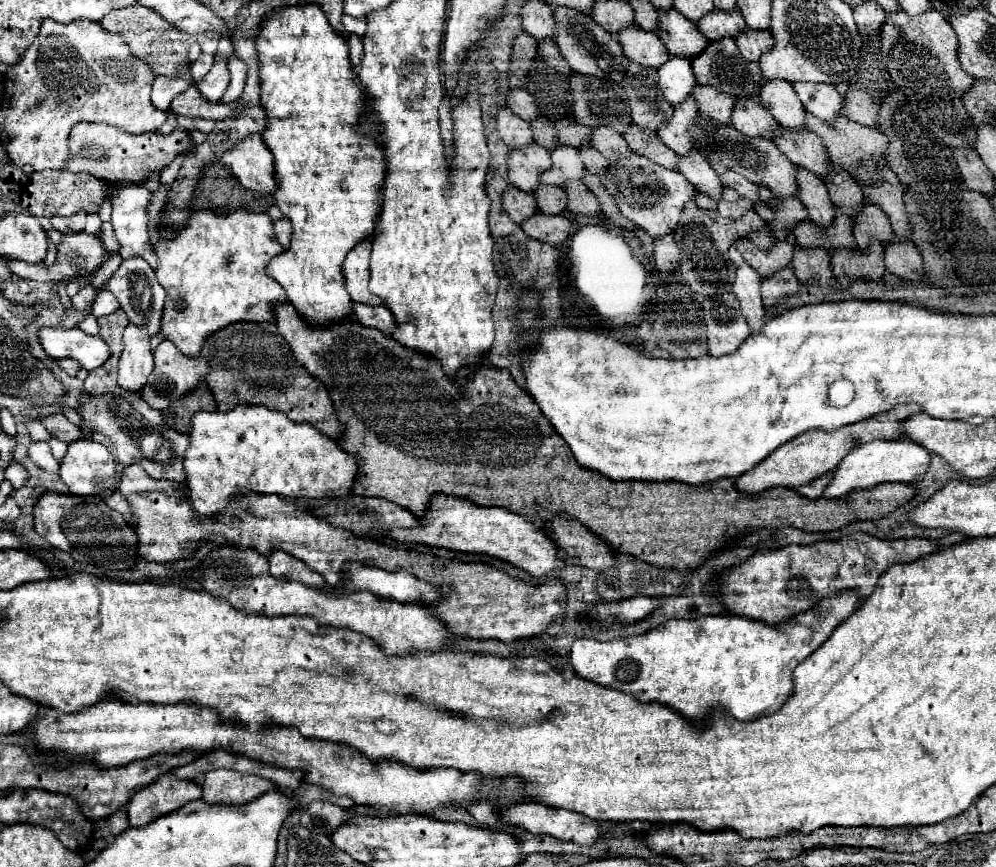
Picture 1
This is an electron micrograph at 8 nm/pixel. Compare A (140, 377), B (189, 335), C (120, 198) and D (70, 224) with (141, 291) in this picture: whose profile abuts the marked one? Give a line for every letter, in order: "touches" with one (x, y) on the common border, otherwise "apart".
A: touches (141, 325)
B: touches (164, 301)
C: touches (138, 256)
D: apart

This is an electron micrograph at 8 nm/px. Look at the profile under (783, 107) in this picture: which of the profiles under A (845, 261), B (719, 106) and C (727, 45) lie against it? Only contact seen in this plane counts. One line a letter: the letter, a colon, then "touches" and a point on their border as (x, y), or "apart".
A: apart
B: apart
C: touches (757, 89)

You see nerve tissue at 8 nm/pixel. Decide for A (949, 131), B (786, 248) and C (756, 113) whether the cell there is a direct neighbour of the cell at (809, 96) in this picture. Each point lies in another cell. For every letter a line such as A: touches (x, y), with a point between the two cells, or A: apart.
A: apart
B: apart
C: apart

